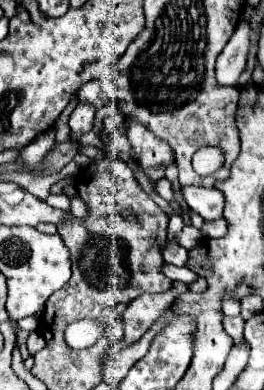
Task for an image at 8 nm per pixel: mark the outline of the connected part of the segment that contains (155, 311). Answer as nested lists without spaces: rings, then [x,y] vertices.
[[[176,282],[172,290],[162,294],[142,294],[132,304],[128,304],[124,312],[124,340],[120,342],[120,348],[130,346],[132,342],[140,340],[144,332],[166,312],[172,308],[174,298],[180,294],[186,294],[190,288],[184,282]]]

